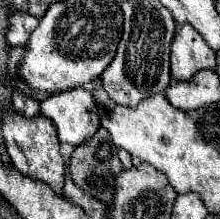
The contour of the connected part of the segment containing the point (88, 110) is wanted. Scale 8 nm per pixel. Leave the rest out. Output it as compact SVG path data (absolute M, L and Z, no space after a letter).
M87 89L49 95L41 101L41 115L51 119L59 141L77 147L99 129L99 115L93 95Z

